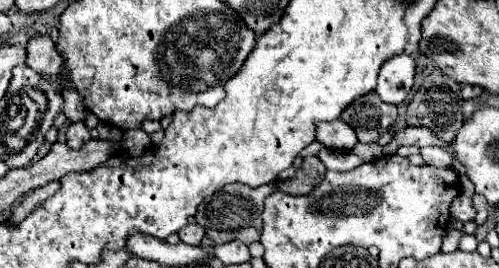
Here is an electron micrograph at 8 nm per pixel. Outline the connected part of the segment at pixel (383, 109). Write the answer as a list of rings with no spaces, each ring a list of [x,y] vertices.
[[[372,91],[364,97],[358,97],[358,101],[352,101],[340,119],[348,121],[348,125],[356,131],[358,141],[374,143],[384,131],[390,129],[390,125],[396,121],[396,115],[396,107],[380,101],[378,93]]]

